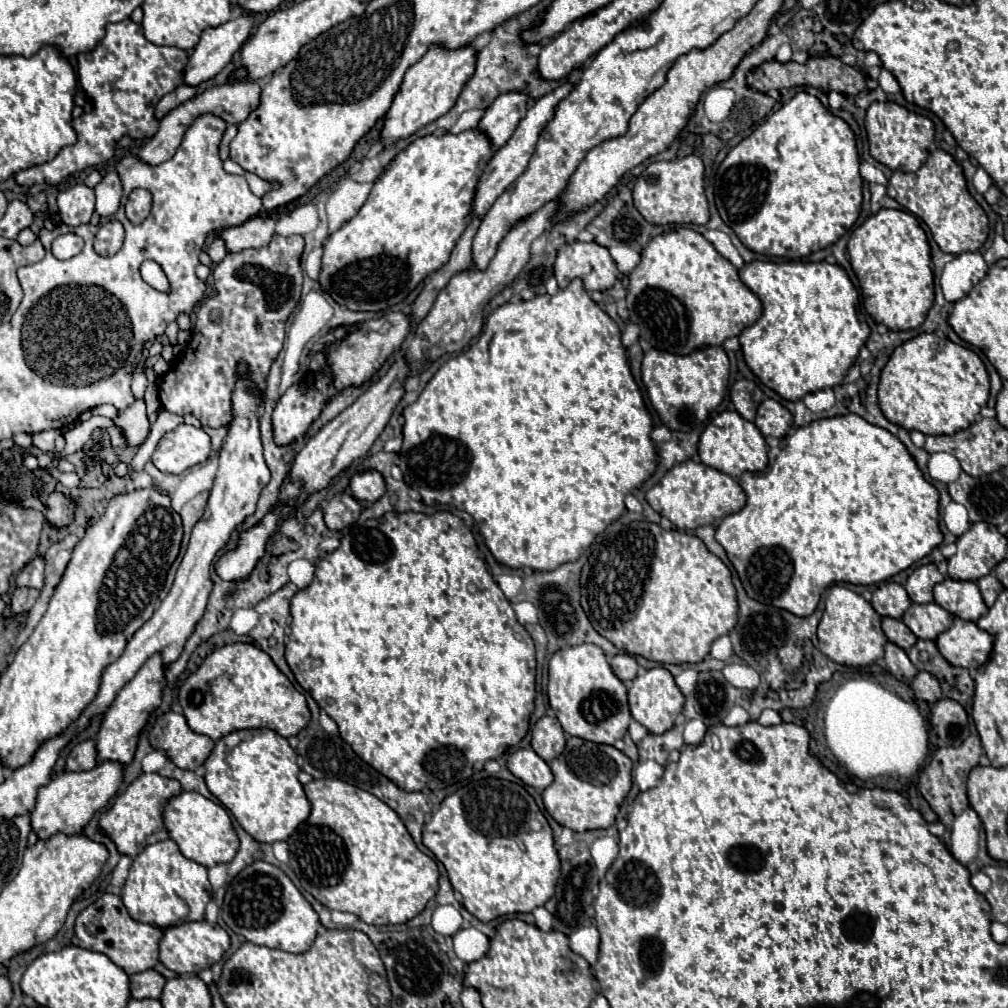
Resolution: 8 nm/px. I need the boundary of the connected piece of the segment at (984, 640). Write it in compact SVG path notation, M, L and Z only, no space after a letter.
M954 619L952 627L938 635L936 645L944 659L956 667L976 669L988 661L994 635L978 629L974 621Z

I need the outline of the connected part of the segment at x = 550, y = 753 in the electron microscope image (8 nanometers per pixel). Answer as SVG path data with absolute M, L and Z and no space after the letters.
M548 715L538 719L532 731L532 749L544 761L550 763L554 757L558 757L564 751L564 745L566 745L566 737L564 737L560 721Z

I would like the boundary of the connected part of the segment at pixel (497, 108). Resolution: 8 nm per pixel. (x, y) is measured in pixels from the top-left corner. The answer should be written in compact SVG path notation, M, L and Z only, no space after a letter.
M510 91L494 99L492 105L488 105L478 127L490 137L494 149L502 147L512 137L516 125L526 115L528 101L530 97L526 93Z

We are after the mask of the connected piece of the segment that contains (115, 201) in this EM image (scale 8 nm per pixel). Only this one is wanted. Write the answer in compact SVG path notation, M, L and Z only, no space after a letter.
M116 171L106 173L104 179L94 187L96 191L96 211L100 217L110 217L118 211L122 199L122 183Z

